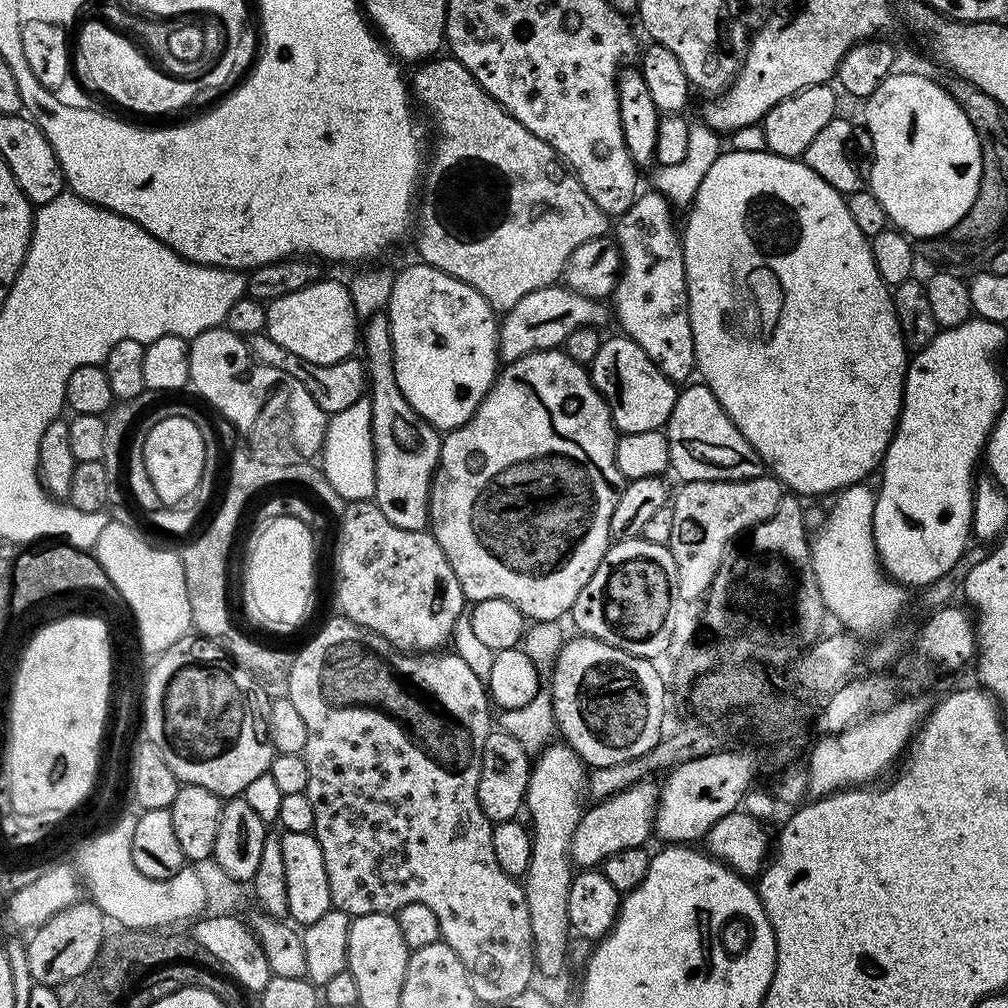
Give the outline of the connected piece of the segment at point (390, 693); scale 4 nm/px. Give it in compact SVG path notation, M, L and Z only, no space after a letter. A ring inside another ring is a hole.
M336 614L333 620L328 620L320 628L320 633L305 646L299 653L298 651L292 657L292 665L290 666L290 686L288 687L288 695L286 697L290 702L294 702L294 707L298 710L303 724L306 726L306 746L302 753L306 762L306 770L310 774L310 782L306 782L306 795L310 798L310 807L314 809L314 826L312 832L316 837L318 846L322 846L322 862L326 862L326 878L330 882L330 898L332 906L344 912L348 917L355 918L362 914L374 914L375 912L391 912L393 914L400 911L402 906L410 906L410 902L422 902L422 906L430 906L430 910L434 910L435 916L438 918L438 926L440 927L440 938L443 943L450 946L450 950L454 950L454 954L458 954L458 958L462 962L462 966L466 966L466 978L470 978L470 990L473 997L477 1001L480 1000L484 1004L502 1004L507 1005L509 1000L514 998L516 994L531 989L533 987L532 976L534 977L534 961L532 959L532 935L530 934L530 910L526 906L526 894L524 893L524 884L519 879L510 874L506 874L506 870L502 870L502 866L498 866L498 858L494 858L494 842L492 841L493 821L486 818L486 814L482 814L482 806L478 802L478 778L482 770L482 746L486 746L486 738L494 731L494 716L488 713L490 709L490 697L488 695L485 681L480 680L479 676L466 666L466 662L460 656L453 654L448 650L440 650L435 654L413 654L405 652L394 647L386 638L382 638L376 632L372 632L368 628L358 626L352 620L344 619L343 615Z

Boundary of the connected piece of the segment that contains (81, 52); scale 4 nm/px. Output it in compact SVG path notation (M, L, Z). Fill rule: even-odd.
M106 19L88 20L84 25L79 25L80 33L74 36L74 64L81 68L88 75L88 80L96 84L96 88L104 96L109 96L116 104L121 104L124 108L129 108L132 112L141 112L144 116L164 116L167 112L176 112L179 108L184 108L195 96L220 88L235 72L241 67L236 58L224 58L216 70L212 70L212 76L208 76L202 82L194 84L180 84L166 80L158 76L154 70L148 68L144 58L130 48L126 42L114 42L118 38L116 34L110 34L106 26Z

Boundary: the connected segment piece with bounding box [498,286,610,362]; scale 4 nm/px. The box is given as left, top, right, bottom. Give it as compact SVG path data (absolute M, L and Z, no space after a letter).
M553 286L534 290L534 294L526 294L526 298L522 298L522 302L518 302L518 306L509 312L503 313L499 321L501 361L511 362L531 352L560 348L574 330L601 326L610 320L609 309L604 307L601 301L574 294L566 286Z

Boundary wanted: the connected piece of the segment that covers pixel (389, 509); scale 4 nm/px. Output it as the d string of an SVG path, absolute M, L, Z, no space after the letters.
M376 410L372 413L372 422L375 425L374 432L378 437L374 502L380 507L382 514L386 514L386 518L390 518L390 522L394 522L394 526L402 526L402 530L422 532L430 524L428 519L428 494L432 490L432 478L436 470L436 464L440 460L441 437L438 435L437 429L433 428L431 424L417 423L416 448L412 448L407 452L404 449L404 443L408 440L408 428L406 425L400 424L403 420L404 416L400 412L380 412L380 410Z

